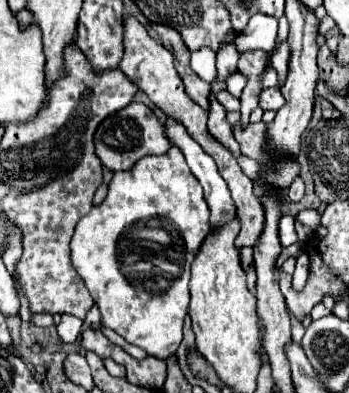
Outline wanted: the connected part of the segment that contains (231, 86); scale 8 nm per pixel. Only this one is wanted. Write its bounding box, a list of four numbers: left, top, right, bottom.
[226,73,247,97]

